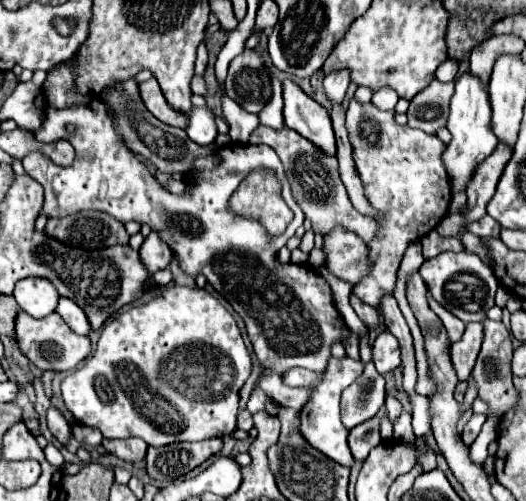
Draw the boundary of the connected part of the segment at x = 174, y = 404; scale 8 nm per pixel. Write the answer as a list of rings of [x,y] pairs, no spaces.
[[[177,285],[177,287],[165,289],[161,295],[157,295],[149,303],[121,313],[117,319],[113,319],[109,325],[105,325],[105,329],[99,337],[99,343],[97,343],[97,351],[93,353],[93,357],[89,357],[85,361],[85,365],[81,369],[69,373],[61,381],[61,393],[63,393],[63,401],[65,401],[67,409],[73,413],[73,417],[81,425],[99,429],[105,439],[139,437],[151,447],[163,447],[163,445],[169,445],[175,441],[203,441],[203,439],[217,437],[219,433],[231,433],[235,429],[235,417],[237,417],[237,409],[239,409],[239,389],[243,387],[249,373],[251,373],[251,355],[243,343],[241,331],[239,331],[233,315],[207,289],[189,289],[189,287]]]

